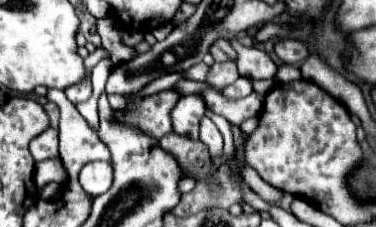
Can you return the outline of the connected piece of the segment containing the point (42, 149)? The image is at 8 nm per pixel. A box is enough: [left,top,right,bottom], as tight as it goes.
[30,127,59,162]

